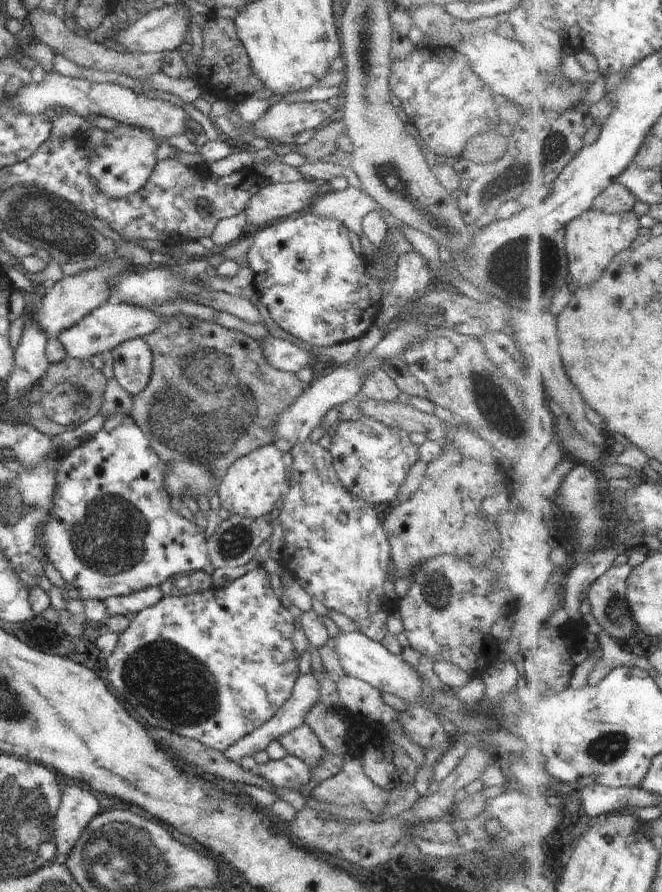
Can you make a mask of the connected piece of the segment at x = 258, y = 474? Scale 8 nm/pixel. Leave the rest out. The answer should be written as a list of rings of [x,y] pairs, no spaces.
[[[272,444],[262,446],[238,458],[219,482],[218,498],[222,509],[231,516],[259,518],[278,510],[278,500],[285,492],[288,468],[283,464],[283,453]]]

